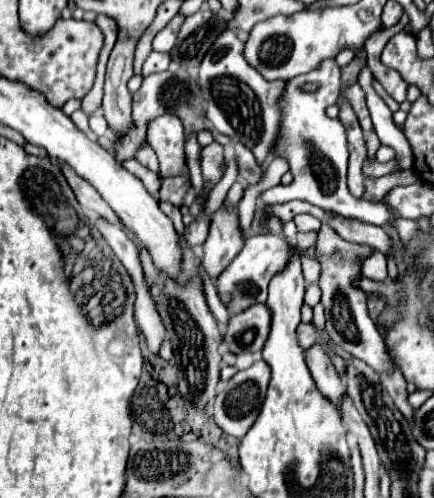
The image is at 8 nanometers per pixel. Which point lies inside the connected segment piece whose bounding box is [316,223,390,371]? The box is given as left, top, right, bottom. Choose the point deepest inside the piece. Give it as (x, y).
(349, 327)

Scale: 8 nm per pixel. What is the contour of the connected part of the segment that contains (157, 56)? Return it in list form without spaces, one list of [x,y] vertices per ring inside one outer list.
[[[152,51],[148,55],[148,59],[144,61],[144,77],[152,75],[152,73],[162,73],[166,71],[170,65],[170,55],[168,53],[156,53]]]

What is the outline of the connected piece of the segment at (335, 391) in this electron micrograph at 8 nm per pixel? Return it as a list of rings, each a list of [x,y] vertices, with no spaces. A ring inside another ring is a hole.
[[[314,343],[312,347],[308,347],[304,351],[304,359],[306,359],[306,365],[308,365],[318,389],[322,391],[322,395],[330,397],[330,401],[338,405],[340,397],[344,393],[344,383],[340,381],[338,373],[334,371],[334,365],[328,359],[328,355],[324,353],[322,345]]]

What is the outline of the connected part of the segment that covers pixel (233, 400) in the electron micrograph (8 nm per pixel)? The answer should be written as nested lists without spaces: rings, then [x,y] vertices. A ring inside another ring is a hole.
[[[262,359],[254,361],[248,369],[238,371],[230,381],[226,381],[224,389],[216,395],[216,401],[214,401],[214,407],[212,407],[212,417],[214,417],[216,425],[224,433],[242,439],[258,417],[258,411],[260,411],[264,397],[266,397],[268,381],[270,381],[270,367]]]

